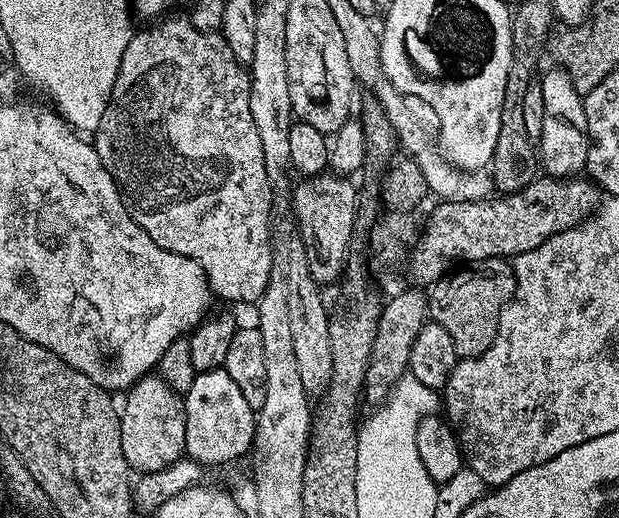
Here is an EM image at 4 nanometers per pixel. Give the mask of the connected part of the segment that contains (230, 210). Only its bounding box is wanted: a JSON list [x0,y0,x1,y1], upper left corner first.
[92,16,272,303]

